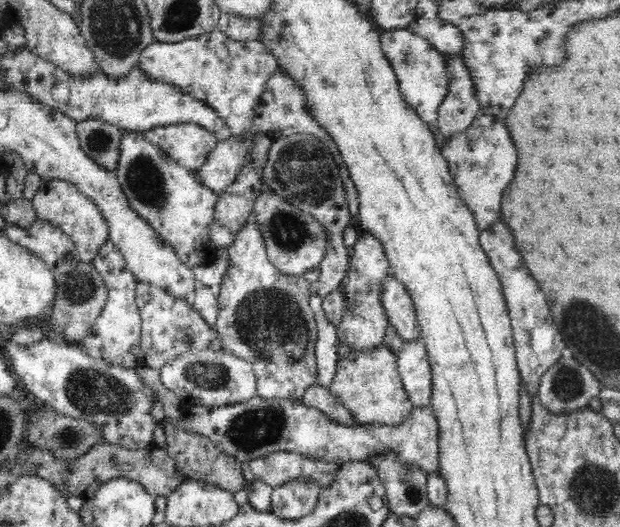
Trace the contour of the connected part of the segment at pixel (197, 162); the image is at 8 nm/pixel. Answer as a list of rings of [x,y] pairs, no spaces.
[[[194,122],[158,126],[145,134],[148,141],[156,143],[180,165],[193,171],[206,162],[219,142],[216,135]]]

